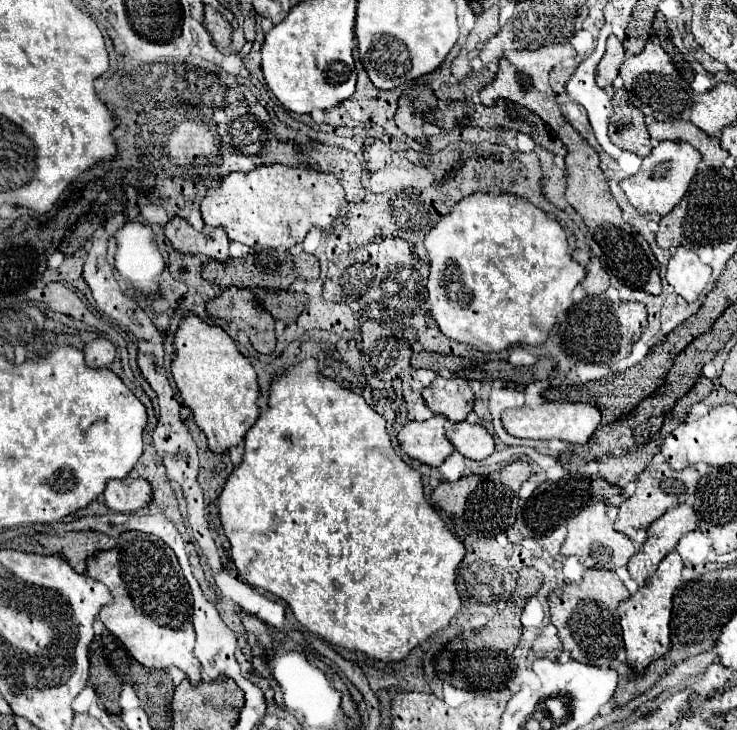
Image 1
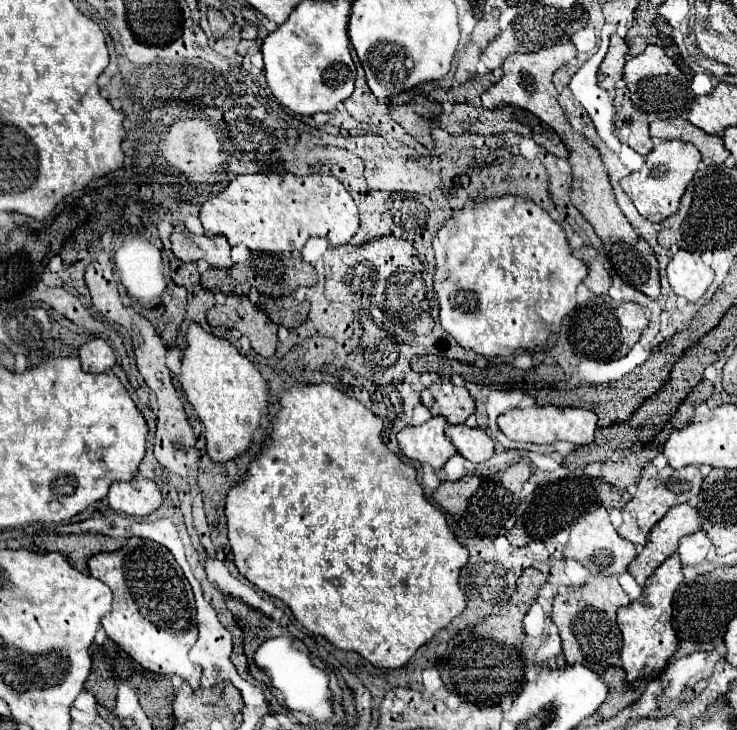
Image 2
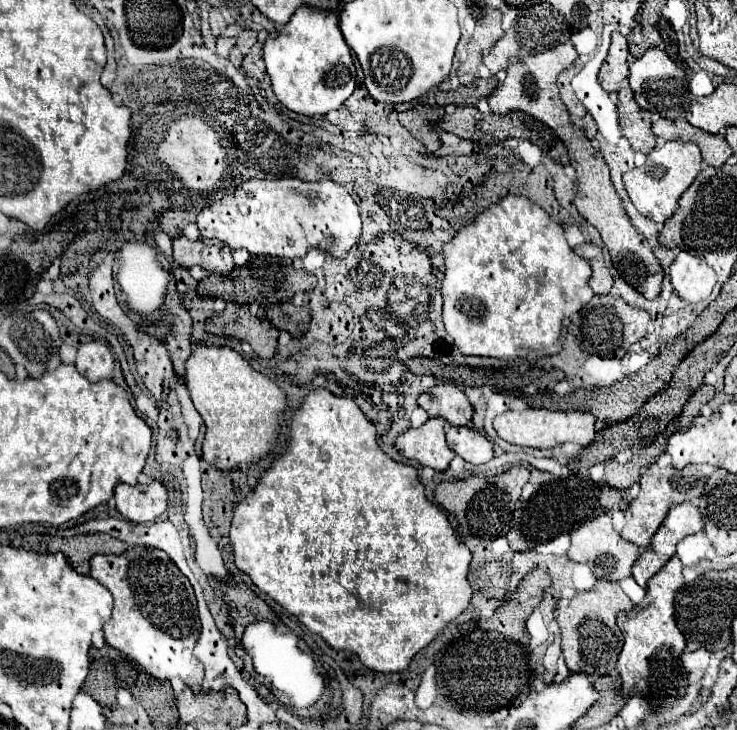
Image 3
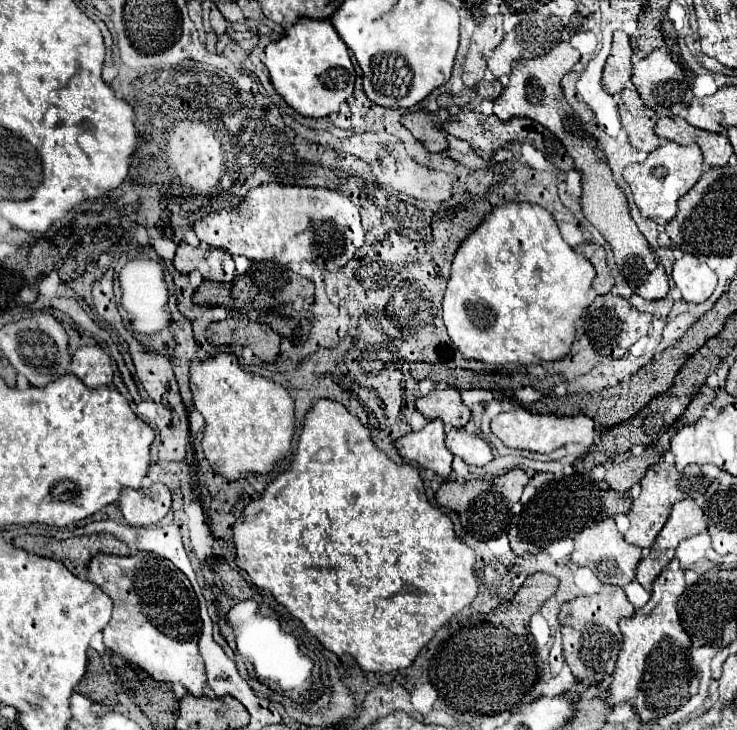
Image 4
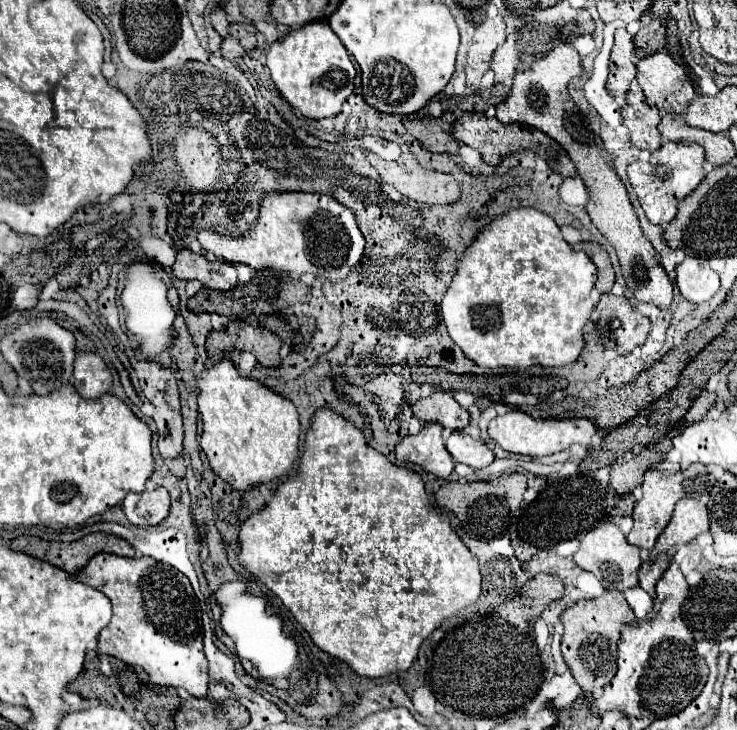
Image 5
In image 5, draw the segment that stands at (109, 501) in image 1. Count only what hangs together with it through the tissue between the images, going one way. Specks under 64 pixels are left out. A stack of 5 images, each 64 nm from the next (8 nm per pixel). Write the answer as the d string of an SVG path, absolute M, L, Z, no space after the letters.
M156 488L152 492L144 490L140 494L130 492L122 508L134 526L156 526L168 516L170 494L166 488Z

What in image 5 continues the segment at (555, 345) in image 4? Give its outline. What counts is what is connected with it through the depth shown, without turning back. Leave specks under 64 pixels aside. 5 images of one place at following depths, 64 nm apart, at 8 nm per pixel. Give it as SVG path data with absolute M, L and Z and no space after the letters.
M516 208L490 222L464 252L458 272L444 294L442 318L450 338L482 368L568 366L584 350L584 326L594 310L590 292L596 278L596 266L590 258L564 242L560 228L548 214L536 208Z

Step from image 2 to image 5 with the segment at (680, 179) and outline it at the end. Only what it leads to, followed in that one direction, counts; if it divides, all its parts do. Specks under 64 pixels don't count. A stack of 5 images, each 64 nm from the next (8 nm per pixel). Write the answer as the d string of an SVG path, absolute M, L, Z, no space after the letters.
M666 142L662 148L654 150L650 160L646 162L636 162L628 168L628 178L638 194L638 200L646 212L646 218L652 224L668 224L676 212L678 212L678 202L686 198L704 178L704 150L698 144L674 144Z

